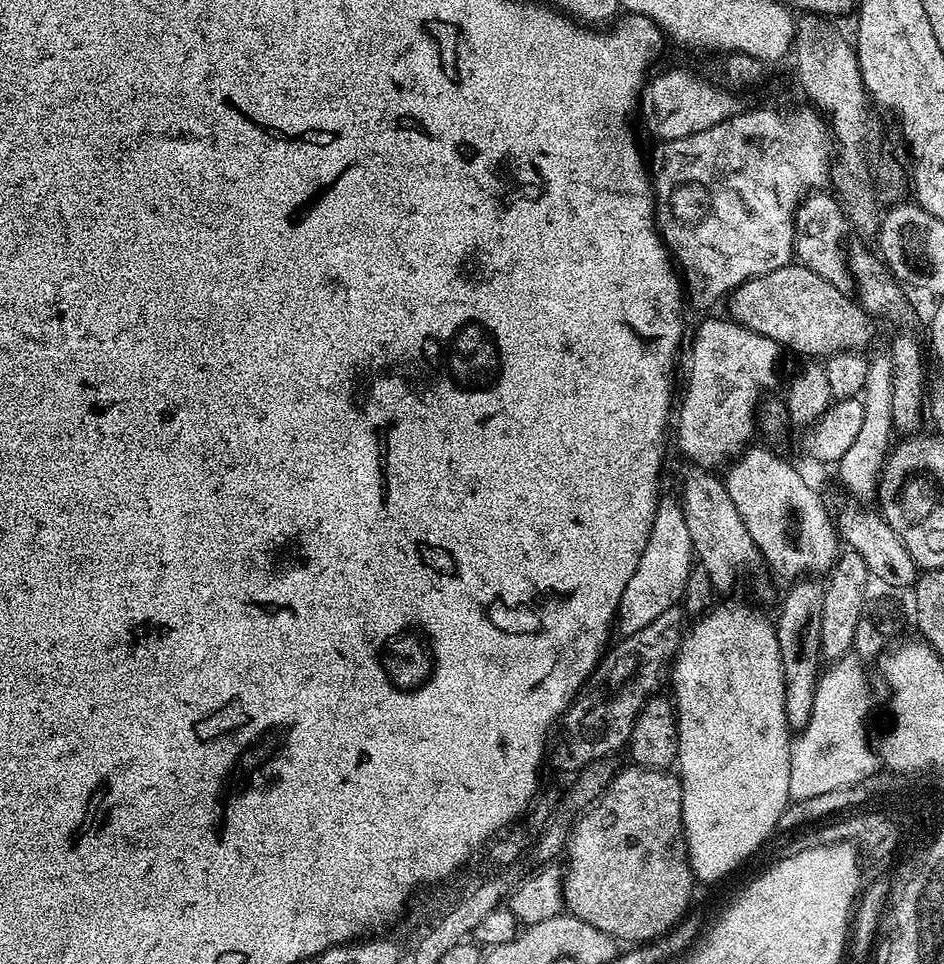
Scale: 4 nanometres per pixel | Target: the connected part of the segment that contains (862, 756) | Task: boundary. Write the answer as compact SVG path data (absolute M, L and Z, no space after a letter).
M853 650L845 653L838 660L819 673L814 694L813 713L806 726L795 733L790 750L790 790L792 800L815 798L818 794L826 794L829 790L842 790L842 786L854 786L854 782L862 782L866 778L877 775L878 752L868 741L868 715L872 712L872 688L864 677L865 661Z

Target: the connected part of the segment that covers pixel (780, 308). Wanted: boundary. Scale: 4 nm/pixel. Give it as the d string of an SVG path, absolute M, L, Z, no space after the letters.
M793 262L733 288L726 300L727 315L736 324L770 338L781 349L789 348L800 356L808 356L804 358L829 358L837 352L859 353L872 340L874 320L836 284L839 283L828 276L819 276L806 265Z

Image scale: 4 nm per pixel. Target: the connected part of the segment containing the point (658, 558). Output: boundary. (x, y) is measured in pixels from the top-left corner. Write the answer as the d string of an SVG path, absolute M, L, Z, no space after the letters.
M661 499L656 506L654 522L650 526L650 534L646 538L646 550L642 550L642 558L638 558L638 570L626 582L626 590L622 590L620 599L620 611L617 612L614 621L615 627L620 628L621 637L634 634L642 630L642 626L650 626L654 618L659 618L661 614L666 614L666 610L677 607L681 603L680 599L684 596L684 591L688 588L688 579L692 576L692 564L694 568L694 553L690 542L690 530L686 530L684 525L684 512L680 509L679 499Z

